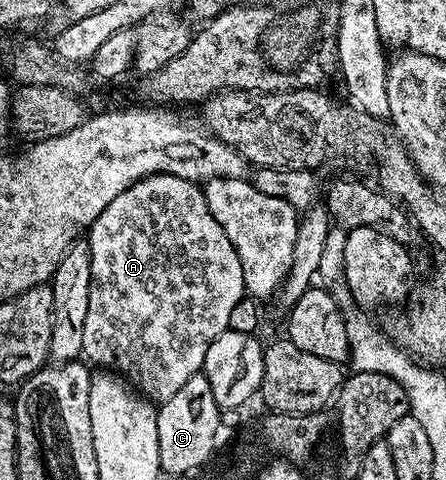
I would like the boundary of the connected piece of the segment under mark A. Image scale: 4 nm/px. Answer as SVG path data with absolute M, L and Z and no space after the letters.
M154 173L152 176L146 176L132 187L128 187L127 191L122 191L90 225L86 240L92 255L92 277L88 295L88 312L84 324L84 341L82 341L83 358L97 368L124 376L127 382L142 393L147 400L158 405L167 402L173 395L176 395L177 391L180 391L192 375L201 372L208 347L229 328L228 320L233 308L246 295L243 267L240 265L239 255L236 254L224 229L208 210L203 188L197 182L180 179L179 176L170 176L167 173Z

